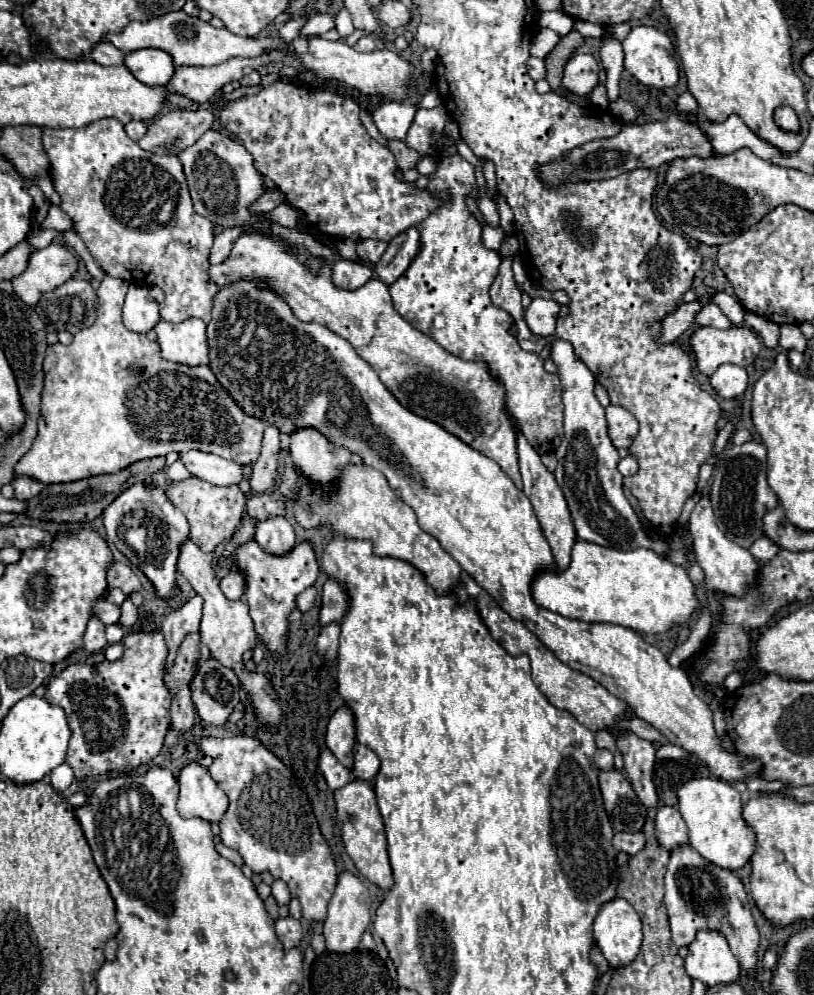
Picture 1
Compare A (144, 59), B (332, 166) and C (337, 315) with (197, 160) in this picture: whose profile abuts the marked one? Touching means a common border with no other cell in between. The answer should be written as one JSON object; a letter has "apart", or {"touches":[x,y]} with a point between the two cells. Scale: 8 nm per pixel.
{"A":"apart","B":{"touches":[244,148]},"C":{"touches":[259,228]}}

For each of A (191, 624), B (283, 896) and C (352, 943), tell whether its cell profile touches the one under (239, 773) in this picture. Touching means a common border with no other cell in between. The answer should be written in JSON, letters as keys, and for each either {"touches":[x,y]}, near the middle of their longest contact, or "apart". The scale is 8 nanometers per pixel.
{"A":"apart","B":{"touches":[286,886]},"C":{"touches":[330,898]}}

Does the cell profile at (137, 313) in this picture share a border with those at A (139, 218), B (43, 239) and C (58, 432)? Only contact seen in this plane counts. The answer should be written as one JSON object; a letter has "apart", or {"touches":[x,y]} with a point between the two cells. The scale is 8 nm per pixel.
{"A":{"touches":[138,284]},"B":"apart","C":{"touches":[122,317]}}

